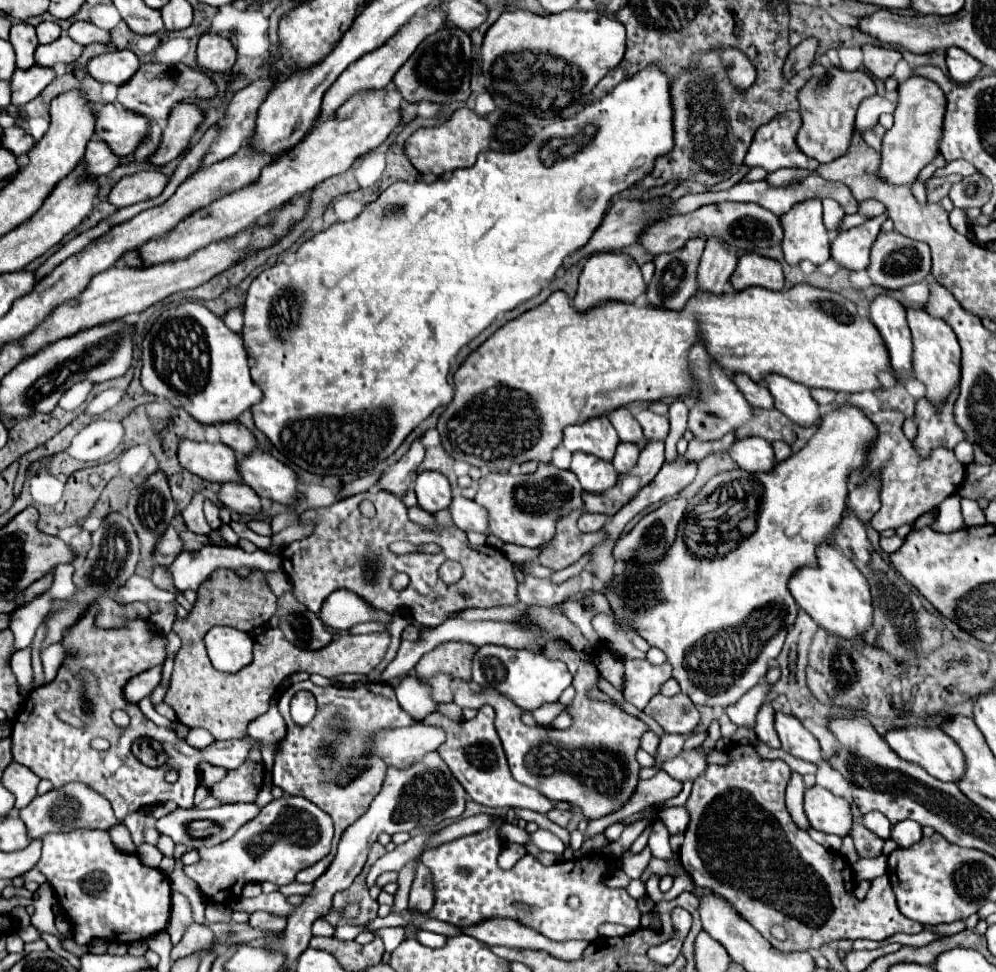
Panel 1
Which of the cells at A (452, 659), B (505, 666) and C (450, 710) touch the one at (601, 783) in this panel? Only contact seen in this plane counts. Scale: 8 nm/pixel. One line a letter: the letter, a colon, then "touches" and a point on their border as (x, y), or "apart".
A: touches (463, 679)
B: touches (499, 692)
C: touches (457, 705)

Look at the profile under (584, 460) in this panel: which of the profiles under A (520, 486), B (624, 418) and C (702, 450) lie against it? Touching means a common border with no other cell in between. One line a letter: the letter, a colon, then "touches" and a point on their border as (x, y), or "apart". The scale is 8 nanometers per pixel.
A: touches (576, 477)
B: apart
C: apart

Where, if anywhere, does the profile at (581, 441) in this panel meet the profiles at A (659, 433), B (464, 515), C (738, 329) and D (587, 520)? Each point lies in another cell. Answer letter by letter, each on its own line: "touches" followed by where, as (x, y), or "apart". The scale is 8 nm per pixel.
A: apart
B: apart
C: touches (579, 423)
D: apart

